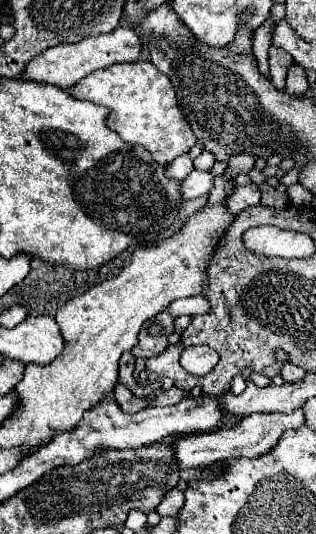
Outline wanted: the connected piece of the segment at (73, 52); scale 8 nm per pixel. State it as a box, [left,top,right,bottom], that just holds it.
[20,27,142,89]

